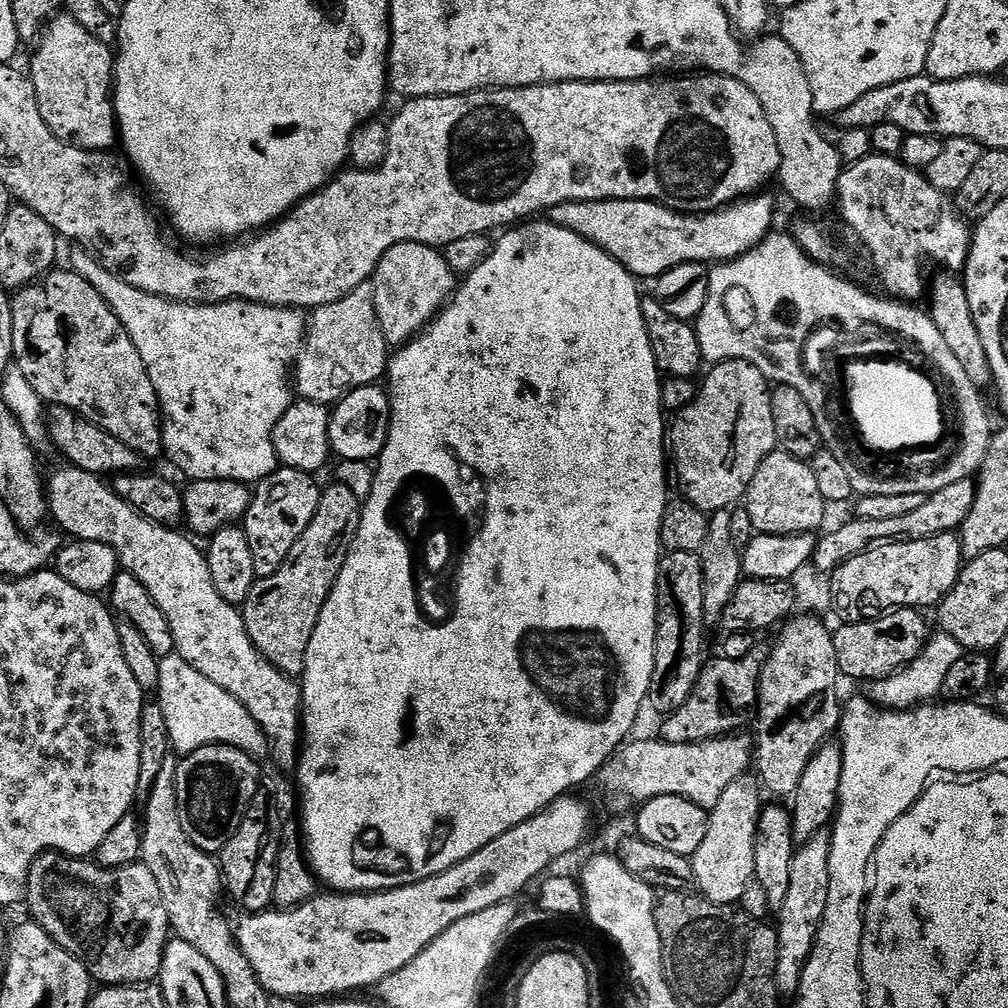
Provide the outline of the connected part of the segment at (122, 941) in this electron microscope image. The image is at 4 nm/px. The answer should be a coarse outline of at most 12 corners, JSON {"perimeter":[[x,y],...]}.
{"perimeter":[[137,862],[30,866],[31,919],[104,986],[151,985],[170,925]]}

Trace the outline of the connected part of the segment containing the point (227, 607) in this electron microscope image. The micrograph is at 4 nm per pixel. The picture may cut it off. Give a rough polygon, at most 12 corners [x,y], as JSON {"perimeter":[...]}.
{"perimeter":[[64,466],[51,519],[99,540],[166,614],[175,655],[246,706],[282,771],[302,688],[257,651],[208,557]]}

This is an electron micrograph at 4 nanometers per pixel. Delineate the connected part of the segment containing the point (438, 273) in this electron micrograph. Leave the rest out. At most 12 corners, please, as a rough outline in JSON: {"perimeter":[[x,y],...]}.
{"perimeter":[[390,246],[371,278],[376,321],[403,346],[454,292],[441,249]]}

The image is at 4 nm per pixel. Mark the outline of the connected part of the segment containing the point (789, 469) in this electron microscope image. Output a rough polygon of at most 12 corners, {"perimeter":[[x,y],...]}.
{"perimeter":[[769,454],[743,511],[762,536],[812,534],[826,502],[809,461]]}

